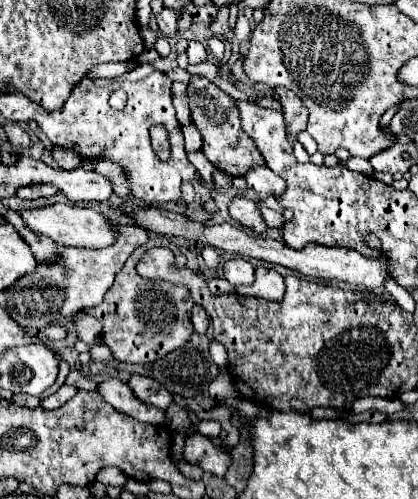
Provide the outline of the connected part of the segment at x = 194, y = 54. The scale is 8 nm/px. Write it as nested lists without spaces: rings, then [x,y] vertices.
[[[190,40],[188,42],[188,60],[190,60],[190,64],[204,64],[204,62],[208,62],[206,46],[196,42],[196,40]]]

